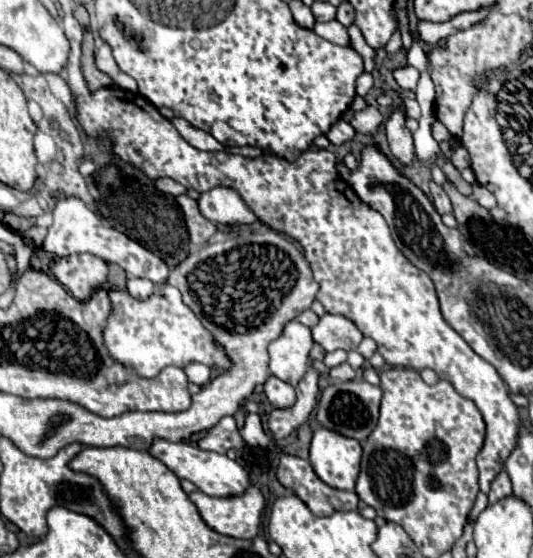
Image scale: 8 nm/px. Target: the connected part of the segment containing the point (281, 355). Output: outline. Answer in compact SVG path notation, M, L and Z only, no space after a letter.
M299 321L287 323L283 335L269 345L271 375L295 387L305 375L311 347L311 329L301 325Z

